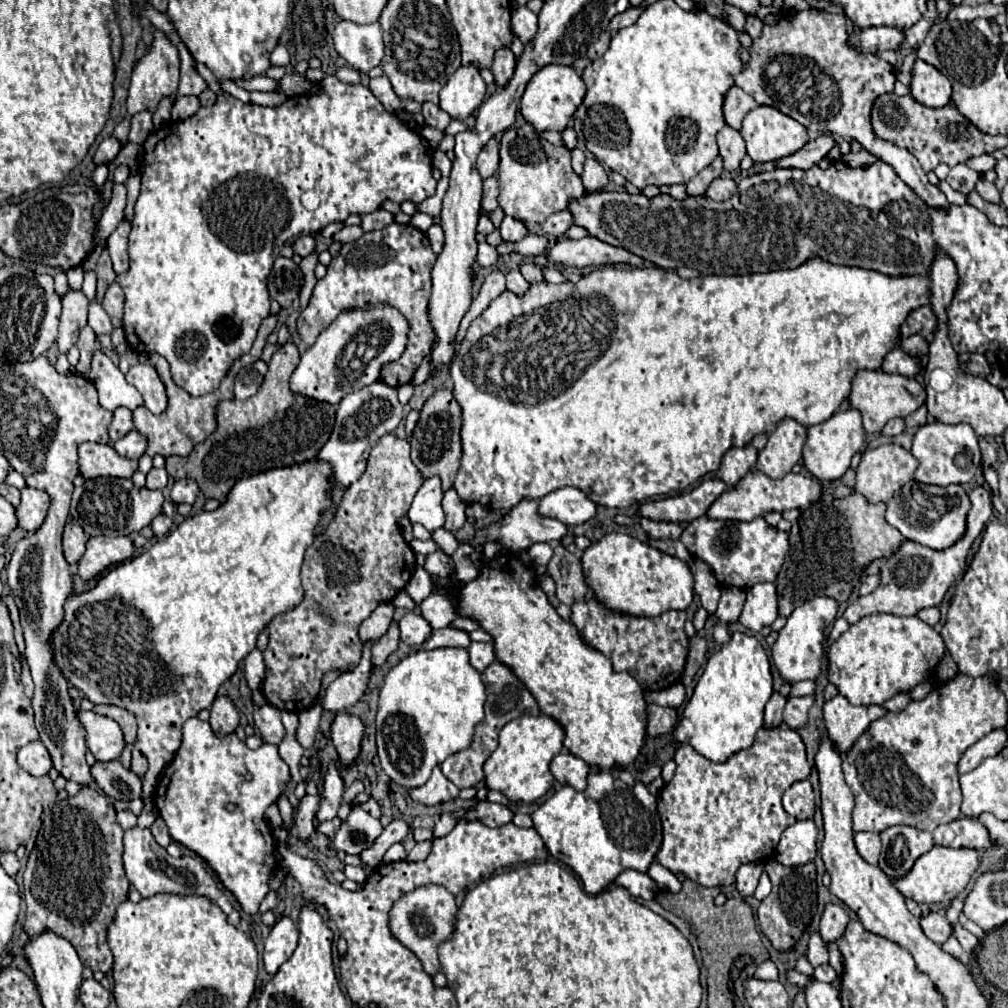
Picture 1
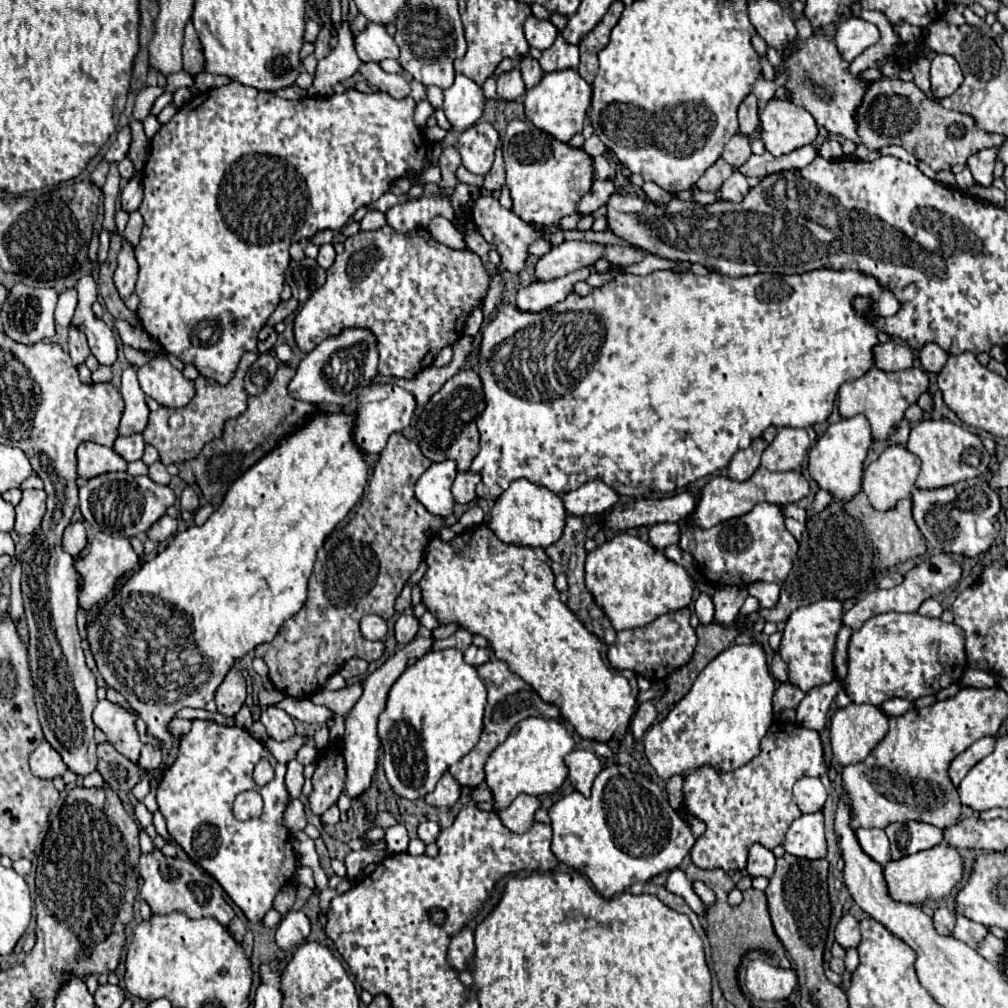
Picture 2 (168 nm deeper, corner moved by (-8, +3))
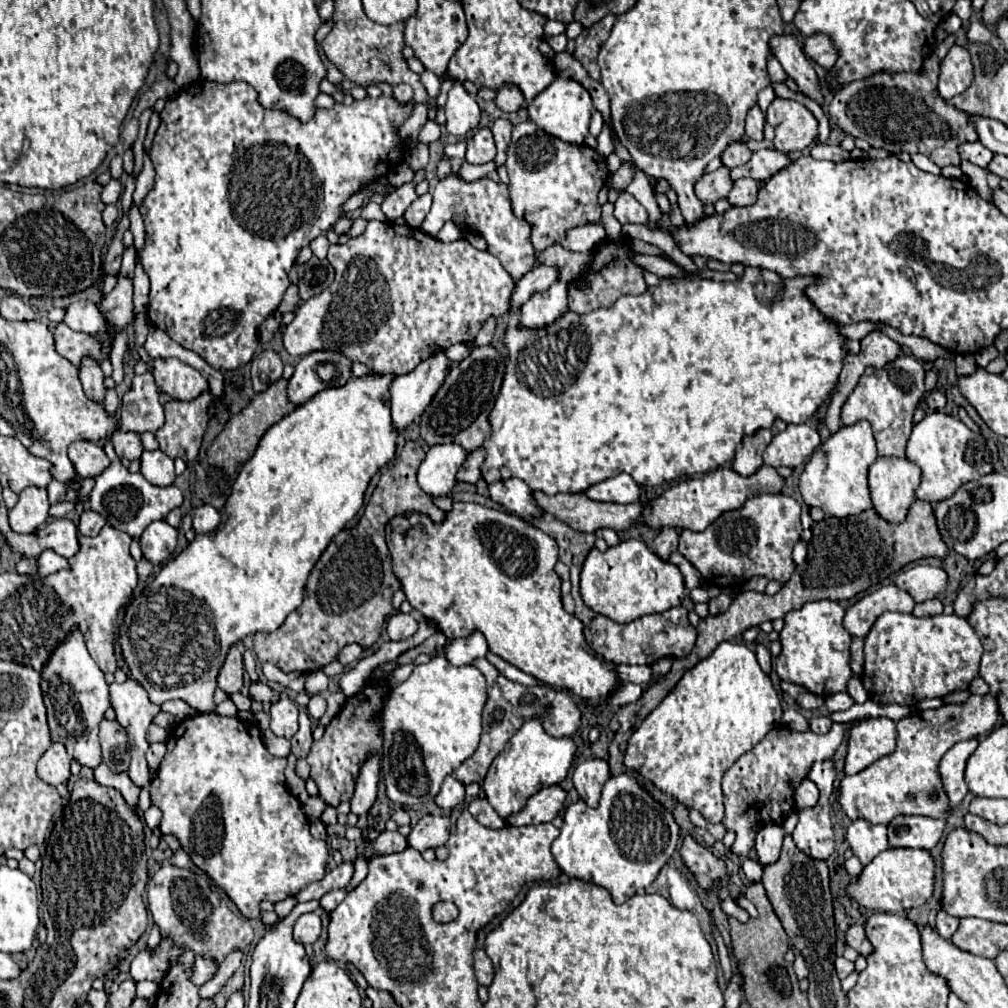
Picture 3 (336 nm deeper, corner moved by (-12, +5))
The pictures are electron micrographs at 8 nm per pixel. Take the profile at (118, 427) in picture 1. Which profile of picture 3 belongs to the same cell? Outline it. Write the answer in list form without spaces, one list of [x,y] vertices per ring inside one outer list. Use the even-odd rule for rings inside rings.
[[[149,371],[133,377],[131,389],[123,395],[119,417],[121,417],[119,423],[121,431],[155,433],[163,425],[163,407],[159,403],[157,387]]]

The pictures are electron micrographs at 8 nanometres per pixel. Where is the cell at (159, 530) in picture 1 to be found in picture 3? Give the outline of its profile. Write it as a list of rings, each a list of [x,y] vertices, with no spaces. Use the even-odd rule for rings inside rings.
[[[155,521],[151,523],[141,539],[141,549],[143,549],[143,555],[153,563],[163,563],[167,559],[171,559],[173,551],[175,551],[175,545],[177,545],[177,529],[171,527],[167,521]]]

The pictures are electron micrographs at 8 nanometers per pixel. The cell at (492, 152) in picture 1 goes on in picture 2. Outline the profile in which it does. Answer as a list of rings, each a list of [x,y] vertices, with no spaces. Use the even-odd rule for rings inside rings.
[[[479,121],[461,133],[457,149],[461,149],[463,167],[475,175],[485,175],[493,165],[493,153],[499,143],[499,133],[491,123]]]

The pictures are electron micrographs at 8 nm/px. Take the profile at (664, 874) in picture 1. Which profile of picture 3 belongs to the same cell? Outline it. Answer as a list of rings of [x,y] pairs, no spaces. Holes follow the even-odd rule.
[[[723,899],[721,901],[721,909],[723,909],[723,913],[727,913],[727,915],[731,915],[731,917],[737,917],[737,919],[741,919],[741,921],[747,921],[747,911],[745,909],[741,909],[735,901],[731,901],[731,899]]]

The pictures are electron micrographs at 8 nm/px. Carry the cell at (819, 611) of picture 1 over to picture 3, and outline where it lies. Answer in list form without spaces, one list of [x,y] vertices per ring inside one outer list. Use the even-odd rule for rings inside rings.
[[[811,601],[799,611],[785,615],[785,627],[781,631],[783,651],[775,661],[775,671],[783,681],[803,685],[807,691],[819,697],[829,697],[837,691],[845,691],[847,679],[853,675],[849,667],[851,635],[843,627],[845,609],[837,601]]]

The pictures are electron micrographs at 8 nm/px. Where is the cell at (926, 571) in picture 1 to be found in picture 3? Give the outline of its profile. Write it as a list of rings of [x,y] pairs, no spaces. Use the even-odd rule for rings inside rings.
[[[887,585],[865,595],[855,605],[851,605],[845,613],[843,625],[851,635],[865,637],[881,613],[885,611],[913,613],[913,607],[915,607],[915,599],[907,591],[895,585]]]

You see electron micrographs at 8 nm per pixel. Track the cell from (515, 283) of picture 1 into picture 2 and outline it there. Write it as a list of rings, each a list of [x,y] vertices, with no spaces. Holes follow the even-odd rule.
[[[585,267],[579,271],[573,271],[561,279],[549,281],[549,283],[531,283],[517,293],[517,309],[527,311],[527,313],[541,313],[543,309],[549,309],[551,305],[563,301],[571,291],[573,285],[581,279],[587,279],[595,267]]]

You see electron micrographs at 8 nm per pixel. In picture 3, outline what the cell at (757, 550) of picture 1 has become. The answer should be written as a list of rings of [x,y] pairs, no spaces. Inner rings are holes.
[[[783,493],[757,495],[747,499],[741,509],[723,513],[701,533],[683,529],[679,535],[679,553],[685,555],[697,567],[705,583],[713,587],[735,587],[755,575],[767,581],[787,583],[795,571],[791,551],[803,531],[799,513],[801,507],[793,497]]]

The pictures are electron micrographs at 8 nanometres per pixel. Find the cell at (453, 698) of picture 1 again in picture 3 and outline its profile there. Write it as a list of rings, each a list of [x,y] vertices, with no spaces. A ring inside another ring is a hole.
[[[437,655],[433,657],[429,663],[425,665],[417,665],[413,669],[413,673],[409,675],[407,681],[403,681],[399,687],[395,687],[391,693],[389,693],[389,705],[387,705],[387,699],[385,699],[385,705],[383,705],[383,759],[381,759],[381,765],[383,765],[383,773],[385,773],[385,785],[387,785],[387,795],[393,803],[401,803],[401,805],[415,805],[415,803],[421,803],[423,799],[433,799],[437,793],[439,793],[439,787],[443,783],[443,779],[453,771],[457,769],[465,759],[469,759],[477,745],[479,745],[479,739],[481,739],[481,711],[485,707],[485,701],[487,701],[487,687],[485,687],[485,679],[481,675],[481,671],[475,667],[475,665],[463,665],[463,667],[455,667],[451,665],[445,655]]]

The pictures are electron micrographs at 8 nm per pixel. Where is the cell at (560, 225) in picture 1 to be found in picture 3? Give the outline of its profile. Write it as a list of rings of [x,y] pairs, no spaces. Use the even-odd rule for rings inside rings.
[[[623,163],[613,175],[609,175],[607,187],[623,191],[631,183],[631,179],[633,179],[633,165],[631,163]]]

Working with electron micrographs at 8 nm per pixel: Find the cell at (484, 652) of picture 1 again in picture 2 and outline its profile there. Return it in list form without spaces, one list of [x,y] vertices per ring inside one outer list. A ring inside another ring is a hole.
[[[469,645],[469,647],[463,651],[463,659],[465,659],[469,665],[473,665],[473,667],[483,665],[485,661],[489,661],[489,657],[491,657],[491,649],[489,649],[489,647],[487,647],[487,649],[481,649],[481,647],[477,647],[477,645]]]

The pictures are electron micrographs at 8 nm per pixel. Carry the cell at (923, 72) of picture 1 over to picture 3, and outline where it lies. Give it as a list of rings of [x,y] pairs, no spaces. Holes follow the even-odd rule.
[[[953,45],[945,59],[941,61],[937,91],[943,99],[951,99],[963,93],[973,81],[973,67],[965,47]]]

